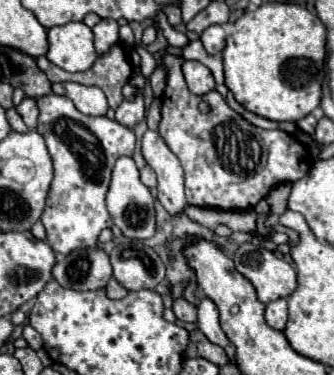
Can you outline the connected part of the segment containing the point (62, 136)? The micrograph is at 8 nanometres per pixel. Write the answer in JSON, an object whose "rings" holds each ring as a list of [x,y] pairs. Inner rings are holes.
{"rings":[[[47,93],[37,97],[35,103],[39,107],[37,133],[43,135],[55,169],[47,207],[41,217],[47,231],[47,243],[61,255],[69,255],[77,249],[91,249],[97,245],[99,233],[113,225],[105,207],[105,193],[115,161],[123,155],[133,155],[135,133],[107,117],[81,113],[73,101],[63,95]]]}

